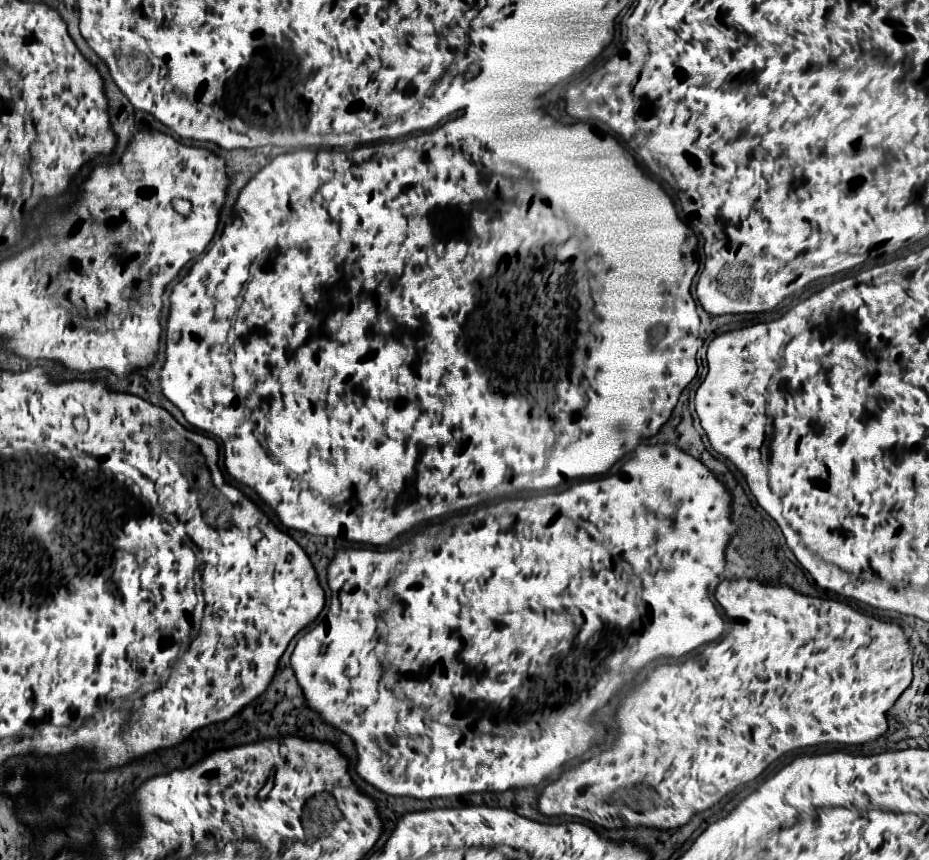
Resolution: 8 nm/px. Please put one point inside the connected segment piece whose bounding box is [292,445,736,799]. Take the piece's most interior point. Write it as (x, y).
(511, 588)

